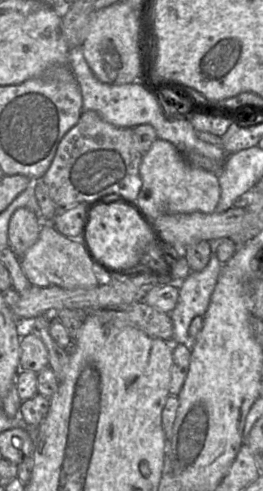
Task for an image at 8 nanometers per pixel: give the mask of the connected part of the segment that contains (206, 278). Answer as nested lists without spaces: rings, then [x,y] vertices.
[[[216,243],[211,244],[208,265],[201,271],[191,271],[179,284],[176,307],[169,313],[173,323],[172,344],[190,344],[189,326],[196,316],[203,316],[208,309],[223,264],[216,256]]]

